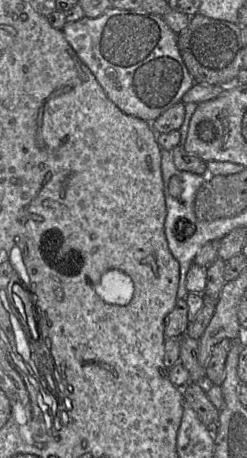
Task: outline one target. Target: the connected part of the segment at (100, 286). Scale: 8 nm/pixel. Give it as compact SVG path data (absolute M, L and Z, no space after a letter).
M107 271L96 285L98 296L112 305L127 305L133 297L133 284L124 273Z

